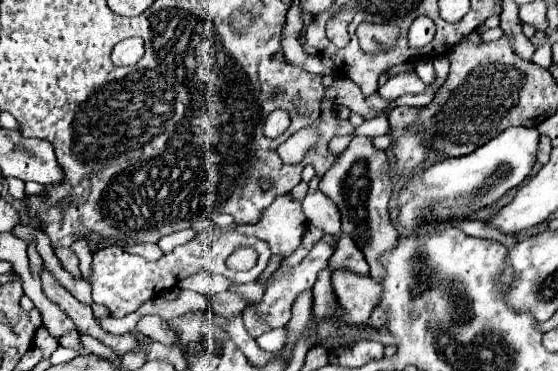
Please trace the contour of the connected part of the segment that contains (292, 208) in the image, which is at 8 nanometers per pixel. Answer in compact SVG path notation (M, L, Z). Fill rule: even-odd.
M285 194L263 212L257 224L239 226L239 232L265 240L271 248L271 254L287 258L301 244L305 234L305 220L307 218L303 216L301 202L295 202L289 194Z

